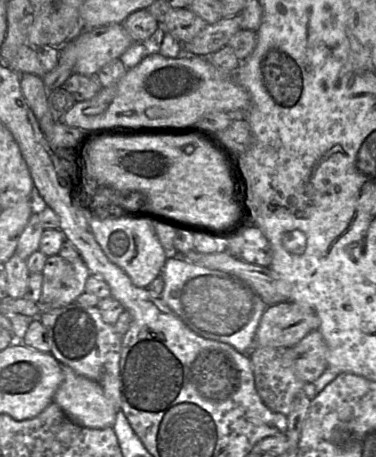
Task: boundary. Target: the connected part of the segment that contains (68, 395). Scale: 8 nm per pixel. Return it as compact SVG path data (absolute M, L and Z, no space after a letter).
M62 366L63 381L53 396L66 416L75 424L91 429L112 428L117 410L95 381Z

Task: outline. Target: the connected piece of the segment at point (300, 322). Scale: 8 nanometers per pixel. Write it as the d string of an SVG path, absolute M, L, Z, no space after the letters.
M293 302L270 305L260 319L252 350L290 348L318 326L319 319L310 308Z

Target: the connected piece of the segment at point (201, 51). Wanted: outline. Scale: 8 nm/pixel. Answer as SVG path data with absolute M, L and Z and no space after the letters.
M241 16L221 18L207 26L191 41L182 43L182 49L196 55L207 56L225 47L232 36L241 29Z

